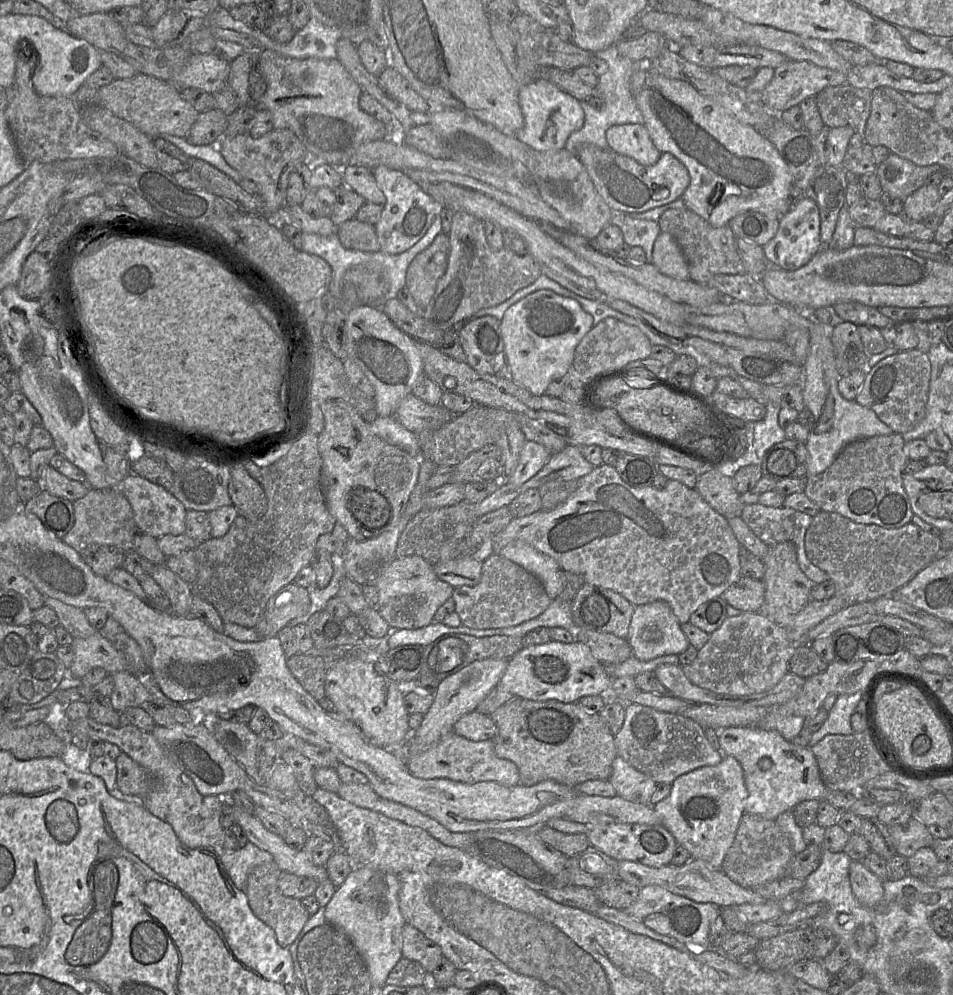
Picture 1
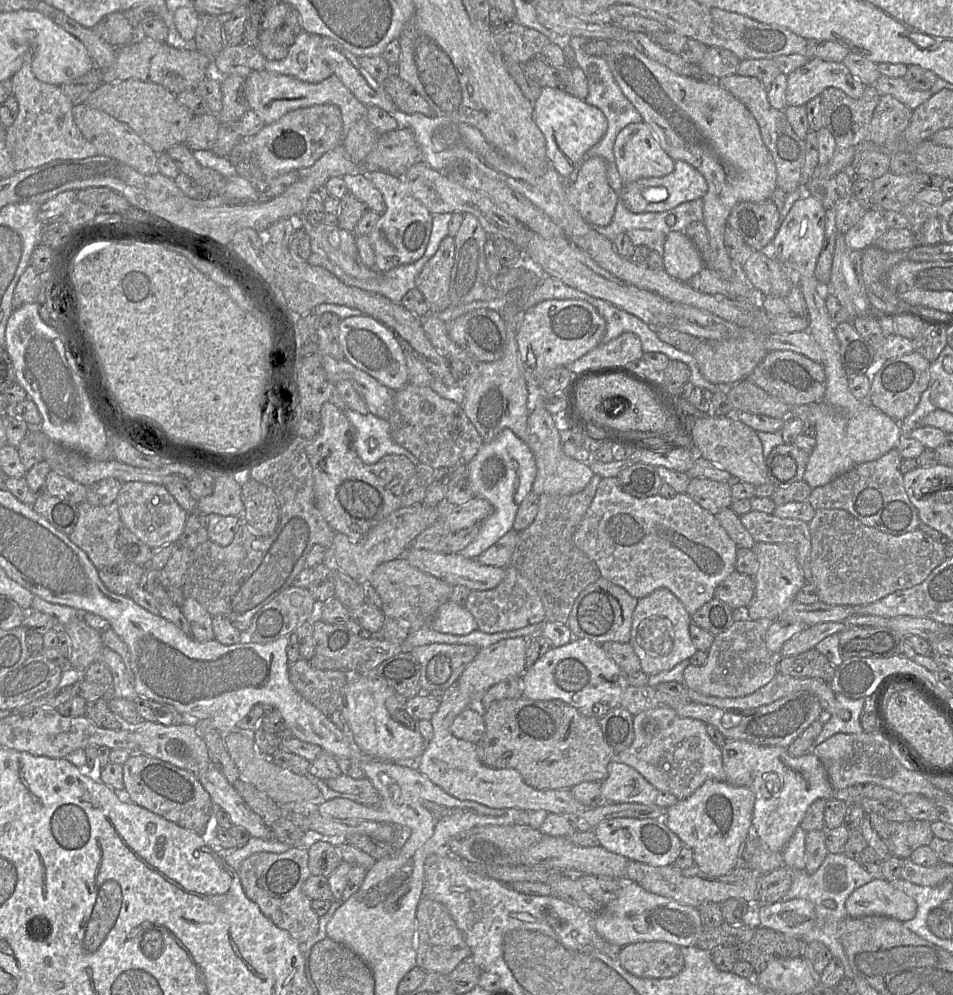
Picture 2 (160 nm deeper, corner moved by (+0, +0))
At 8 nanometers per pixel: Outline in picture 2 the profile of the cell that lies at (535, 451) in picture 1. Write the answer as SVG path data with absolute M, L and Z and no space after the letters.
M509 428L503 429L494 440L483 443L468 464L470 487L476 498L484 498L492 504L492 513L482 522L477 537L461 552L466 558L476 559L513 529L517 510L524 498L532 492L537 475L534 455L526 444Z

